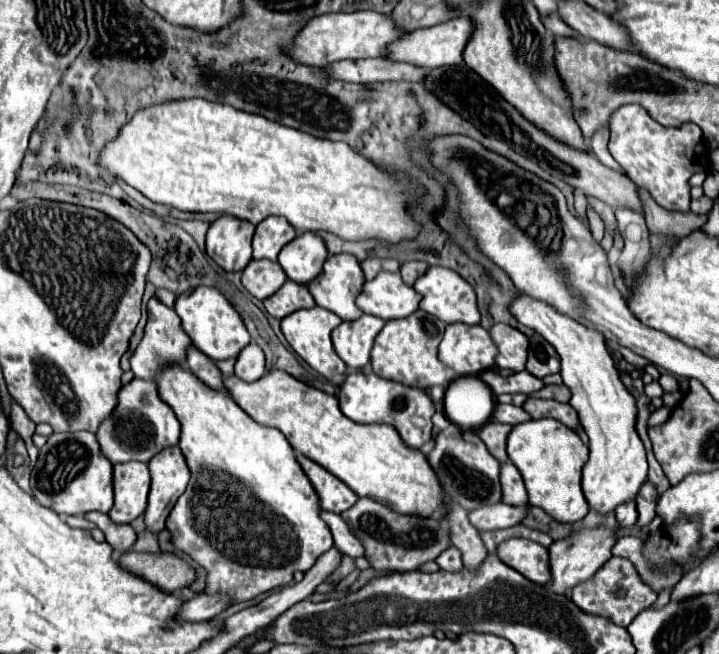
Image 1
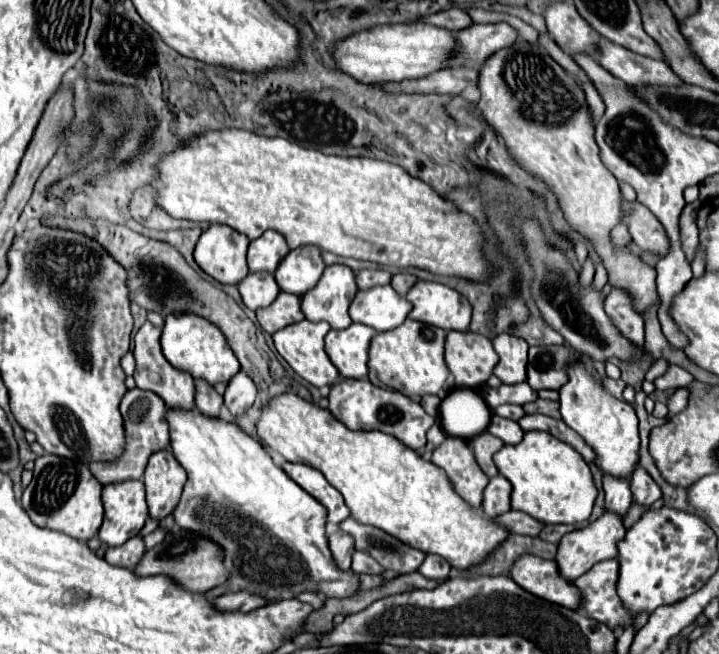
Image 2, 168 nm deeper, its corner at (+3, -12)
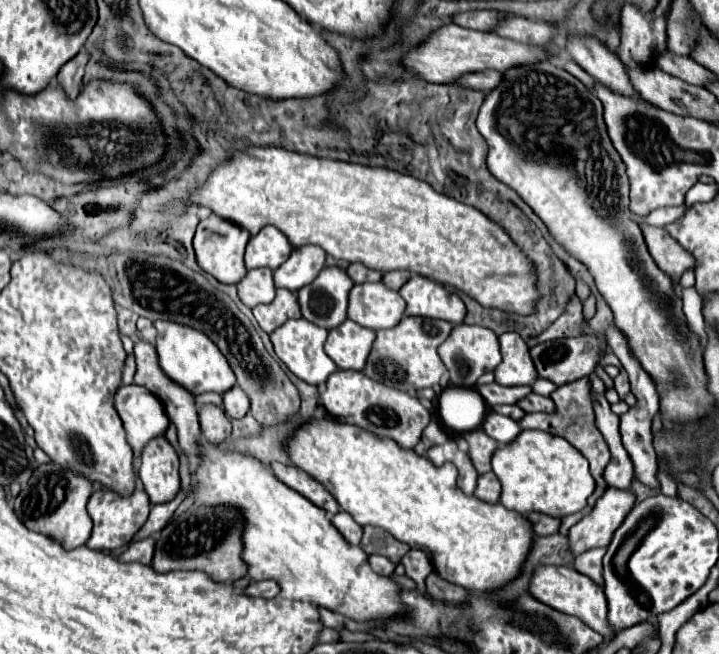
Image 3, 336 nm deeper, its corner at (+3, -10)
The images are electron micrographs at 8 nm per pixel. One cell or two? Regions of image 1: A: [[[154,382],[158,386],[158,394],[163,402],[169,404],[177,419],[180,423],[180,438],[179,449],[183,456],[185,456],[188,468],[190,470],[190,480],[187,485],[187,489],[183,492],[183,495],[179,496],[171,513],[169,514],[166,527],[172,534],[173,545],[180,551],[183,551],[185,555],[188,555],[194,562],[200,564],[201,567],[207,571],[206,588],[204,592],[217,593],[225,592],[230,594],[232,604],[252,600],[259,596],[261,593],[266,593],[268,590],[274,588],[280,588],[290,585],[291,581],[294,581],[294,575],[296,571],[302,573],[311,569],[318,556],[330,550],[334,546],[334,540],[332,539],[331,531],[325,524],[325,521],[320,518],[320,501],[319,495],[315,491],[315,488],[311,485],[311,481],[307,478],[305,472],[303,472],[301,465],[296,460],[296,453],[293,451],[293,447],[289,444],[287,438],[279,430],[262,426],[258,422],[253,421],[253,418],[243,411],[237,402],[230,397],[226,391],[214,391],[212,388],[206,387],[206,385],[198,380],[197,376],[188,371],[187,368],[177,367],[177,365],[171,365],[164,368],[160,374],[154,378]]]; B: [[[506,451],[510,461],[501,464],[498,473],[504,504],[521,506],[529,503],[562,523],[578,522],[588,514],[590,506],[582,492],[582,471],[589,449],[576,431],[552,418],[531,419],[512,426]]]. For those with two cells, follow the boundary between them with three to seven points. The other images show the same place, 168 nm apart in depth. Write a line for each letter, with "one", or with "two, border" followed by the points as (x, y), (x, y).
A: one
B: two, border (510, 460), (520, 473), (528, 502)

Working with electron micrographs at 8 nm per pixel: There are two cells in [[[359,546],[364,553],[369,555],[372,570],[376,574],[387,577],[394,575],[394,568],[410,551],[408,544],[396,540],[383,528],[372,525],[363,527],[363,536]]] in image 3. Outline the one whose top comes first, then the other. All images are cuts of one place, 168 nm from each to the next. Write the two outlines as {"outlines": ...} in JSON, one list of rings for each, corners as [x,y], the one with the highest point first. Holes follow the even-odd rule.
{"outlines":[[[[372,525],[363,527],[363,536],[359,546],[367,555],[380,555],[389,558],[396,565],[410,551],[408,544],[396,540],[383,528]]],[[[369,555],[369,564],[376,574],[391,577],[394,575],[396,564],[391,562],[389,558],[380,555]]]]}

